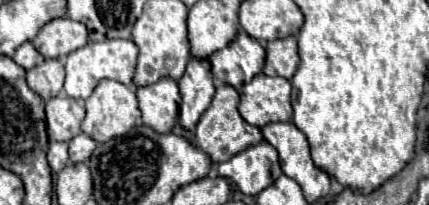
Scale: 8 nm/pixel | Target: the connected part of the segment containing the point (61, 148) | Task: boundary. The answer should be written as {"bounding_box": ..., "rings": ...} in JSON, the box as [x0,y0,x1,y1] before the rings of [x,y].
{"bounding_box":[48,143,68,173],"rings":[[[50,143],[50,149],[48,149],[48,163],[50,163],[50,169],[54,173],[58,173],[60,169],[66,167],[68,163],[68,143]]]}

